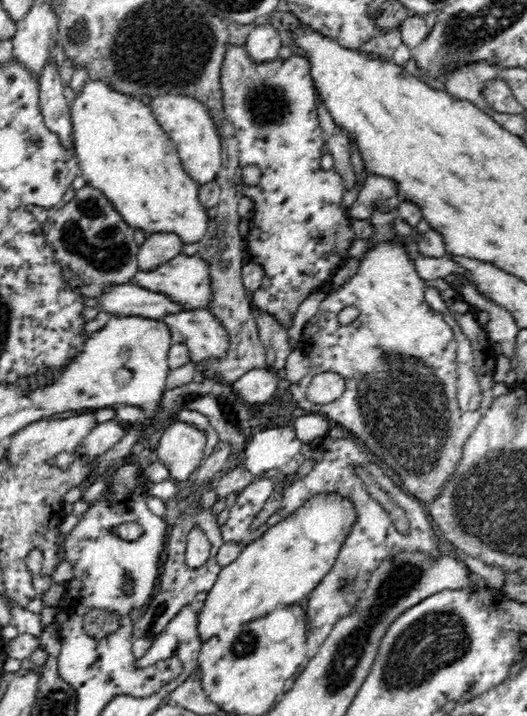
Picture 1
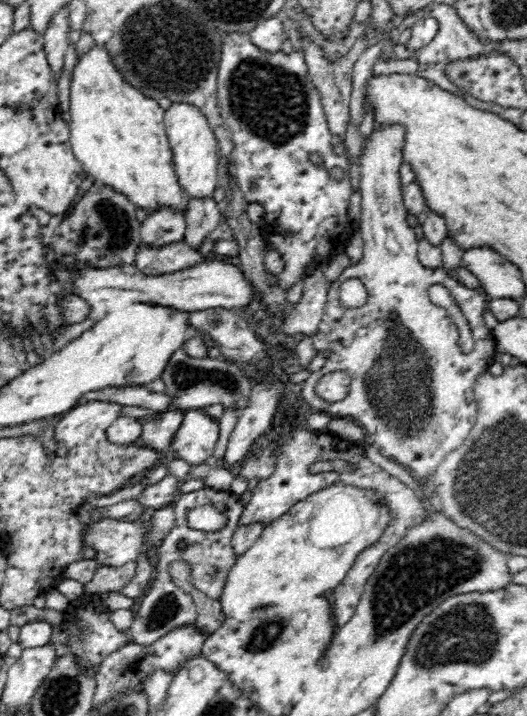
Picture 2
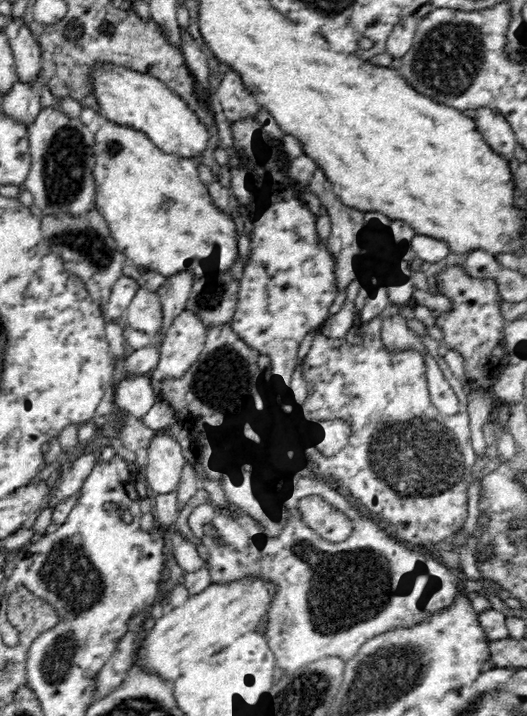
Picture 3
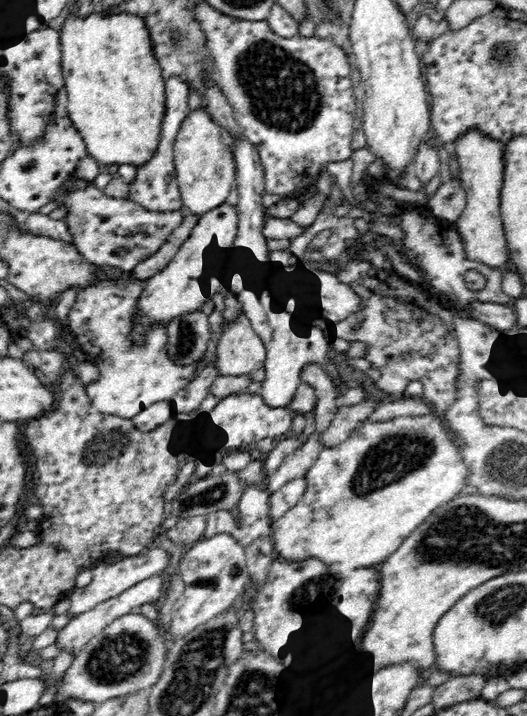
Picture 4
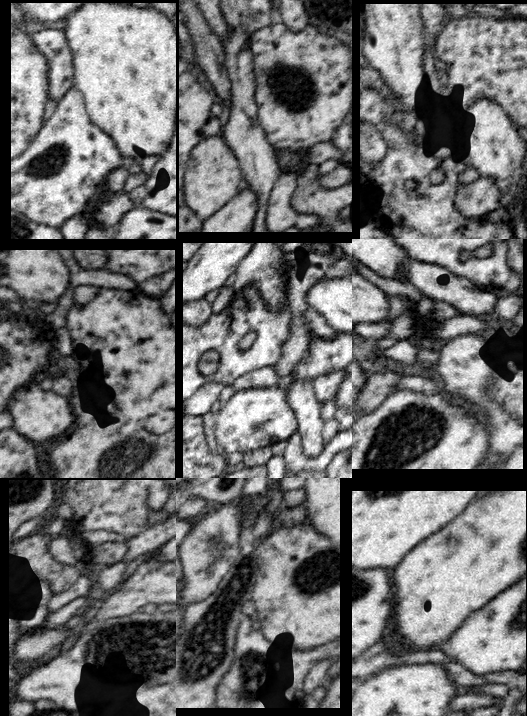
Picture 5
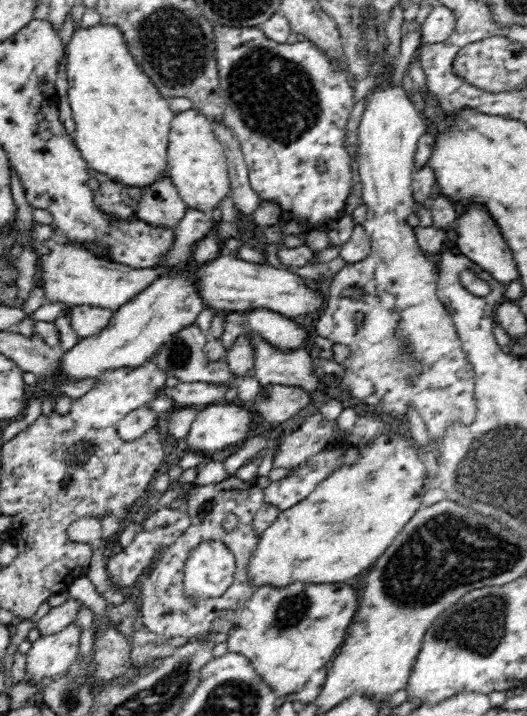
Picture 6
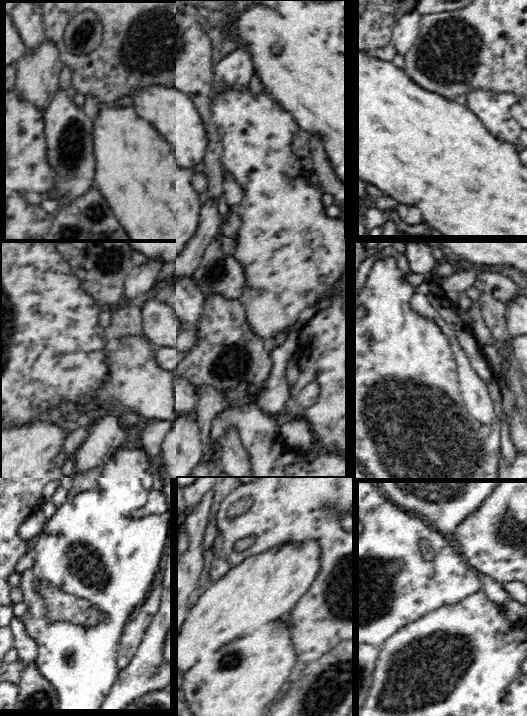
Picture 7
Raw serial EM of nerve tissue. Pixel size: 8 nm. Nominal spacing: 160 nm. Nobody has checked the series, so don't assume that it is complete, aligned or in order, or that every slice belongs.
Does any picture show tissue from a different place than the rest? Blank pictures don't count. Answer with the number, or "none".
none

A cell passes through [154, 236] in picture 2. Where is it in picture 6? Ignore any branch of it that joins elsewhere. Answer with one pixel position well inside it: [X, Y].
[161, 207]

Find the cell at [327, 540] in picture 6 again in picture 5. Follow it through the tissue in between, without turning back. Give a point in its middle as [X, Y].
[417, 449]

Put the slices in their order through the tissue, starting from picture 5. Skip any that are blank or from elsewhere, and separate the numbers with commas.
5, 4, 6, 2, 1, 7, 3

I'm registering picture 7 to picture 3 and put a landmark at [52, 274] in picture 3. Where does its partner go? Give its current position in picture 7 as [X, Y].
[54, 270]

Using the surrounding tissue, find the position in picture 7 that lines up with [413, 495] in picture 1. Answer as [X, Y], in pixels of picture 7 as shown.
[432, 504]

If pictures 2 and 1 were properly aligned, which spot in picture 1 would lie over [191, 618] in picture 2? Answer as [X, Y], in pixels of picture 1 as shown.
[193, 616]

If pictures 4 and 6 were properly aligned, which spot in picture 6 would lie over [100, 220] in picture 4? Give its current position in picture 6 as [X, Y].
[103, 220]

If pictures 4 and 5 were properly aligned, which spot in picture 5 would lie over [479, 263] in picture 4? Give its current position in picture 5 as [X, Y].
[475, 255]

